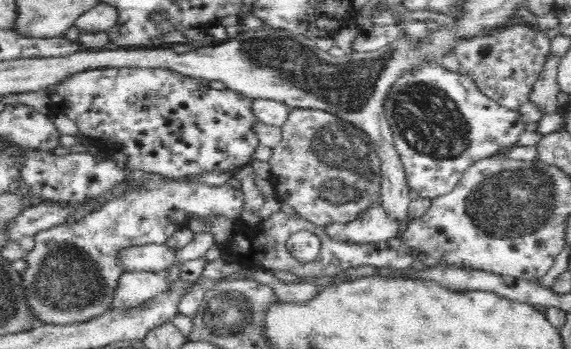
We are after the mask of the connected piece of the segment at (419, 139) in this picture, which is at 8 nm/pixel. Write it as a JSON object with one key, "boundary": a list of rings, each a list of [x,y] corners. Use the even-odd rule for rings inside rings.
{"boundary":[[[430,62],[429,64],[418,64],[417,68],[414,68],[412,72],[406,72],[404,76],[400,76],[390,88],[390,95],[386,97],[386,117],[389,126],[393,131],[394,138],[394,148],[400,156],[400,162],[404,166],[404,172],[406,172],[406,182],[412,190],[416,191],[419,197],[429,197],[434,199],[434,197],[440,197],[450,193],[451,189],[460,181],[463,173],[472,164],[475,164],[478,160],[484,159],[485,157],[493,156],[494,154],[500,154],[508,149],[516,146],[520,135],[524,133],[526,129],[526,122],[520,119],[519,111],[511,111],[510,109],[505,109],[502,105],[499,105],[494,99],[487,97],[480,91],[480,88],[474,84],[474,80],[468,77],[468,75],[462,76],[462,73],[456,71],[449,71],[444,68],[440,62]]]}

